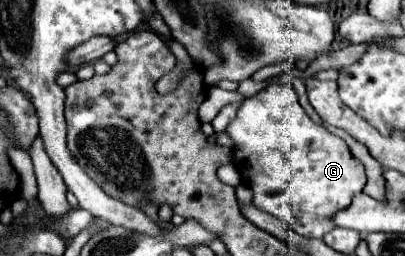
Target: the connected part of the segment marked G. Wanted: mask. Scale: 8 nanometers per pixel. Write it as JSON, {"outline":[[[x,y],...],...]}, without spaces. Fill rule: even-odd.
{"outline":[[[268,85],[254,97],[244,99],[236,119],[226,129],[232,139],[232,163],[238,169],[242,183],[252,189],[252,203],[290,225],[296,235],[324,237],[334,229],[332,215],[352,205],[352,199],[362,193],[366,185],[364,165],[352,155],[344,139],[330,133],[322,125],[314,123],[302,105],[292,85]]]}

